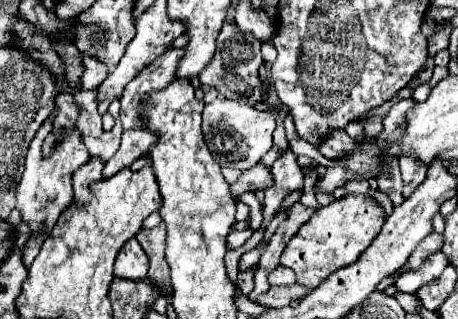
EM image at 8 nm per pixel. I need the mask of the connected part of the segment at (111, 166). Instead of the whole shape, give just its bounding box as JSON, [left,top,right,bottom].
[104,130,156,178]

